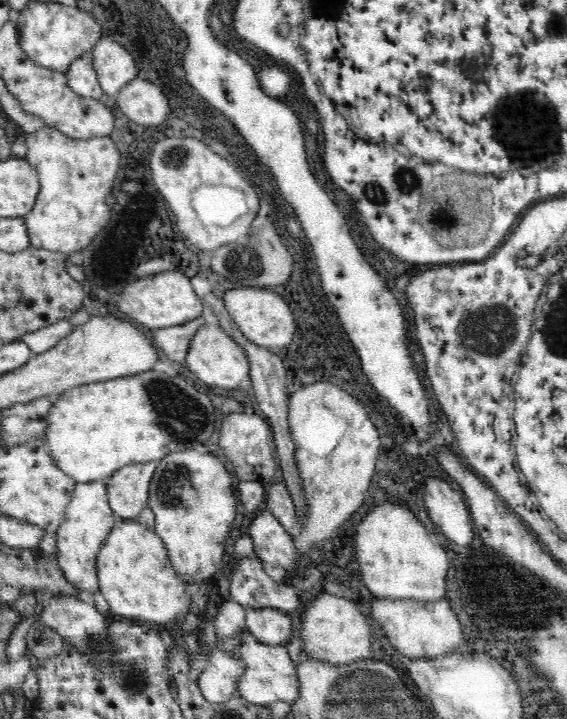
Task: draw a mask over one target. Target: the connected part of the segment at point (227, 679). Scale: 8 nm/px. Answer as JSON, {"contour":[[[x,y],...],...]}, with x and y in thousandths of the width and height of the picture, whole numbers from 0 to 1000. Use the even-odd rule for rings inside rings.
{"contour":[[[384,901],[367,910],[367,921],[354,933],[353,962],[365,975],[395,978],[423,971],[420,946],[430,940],[434,925],[411,907],[397,907]]]}

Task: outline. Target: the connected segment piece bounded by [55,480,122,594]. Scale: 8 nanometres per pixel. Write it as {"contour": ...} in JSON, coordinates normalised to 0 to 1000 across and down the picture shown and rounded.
{"contour":[[[185,668],[134,673],[129,690],[122,695],[113,723],[99,740],[102,768],[99,768],[97,773],[115,804],[131,816],[138,818],[138,826],[143,822],[148,826],[166,826],[175,821],[171,773],[198,734],[213,725],[210,719],[199,715],[192,704]]]}

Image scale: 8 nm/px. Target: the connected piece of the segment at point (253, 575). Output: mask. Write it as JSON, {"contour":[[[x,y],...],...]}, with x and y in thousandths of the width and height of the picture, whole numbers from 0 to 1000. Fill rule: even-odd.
{"contour":[[[455,772],[422,779],[404,814],[404,833],[429,844],[487,846],[501,853],[526,854],[526,826],[515,814],[481,807],[462,789]]]}

